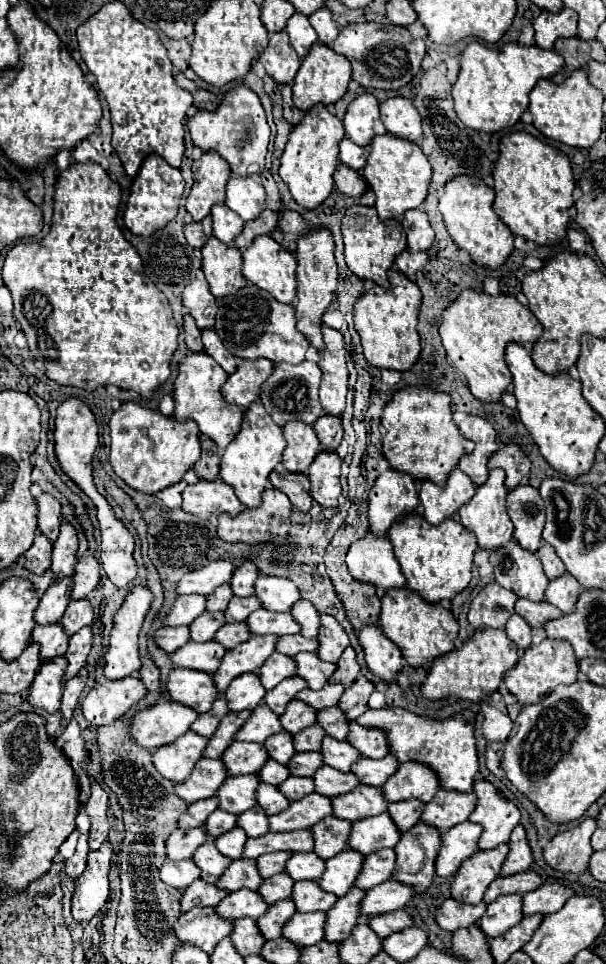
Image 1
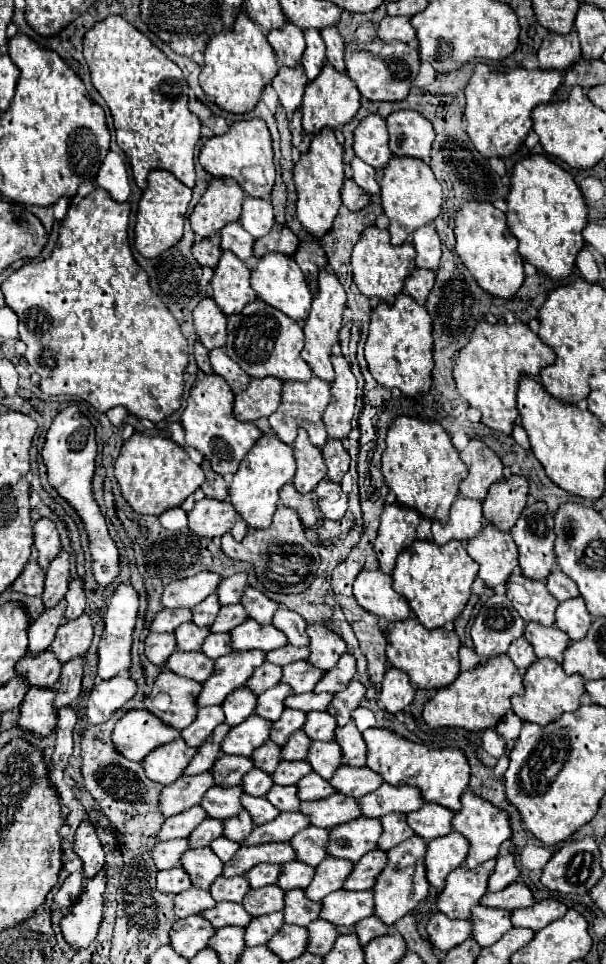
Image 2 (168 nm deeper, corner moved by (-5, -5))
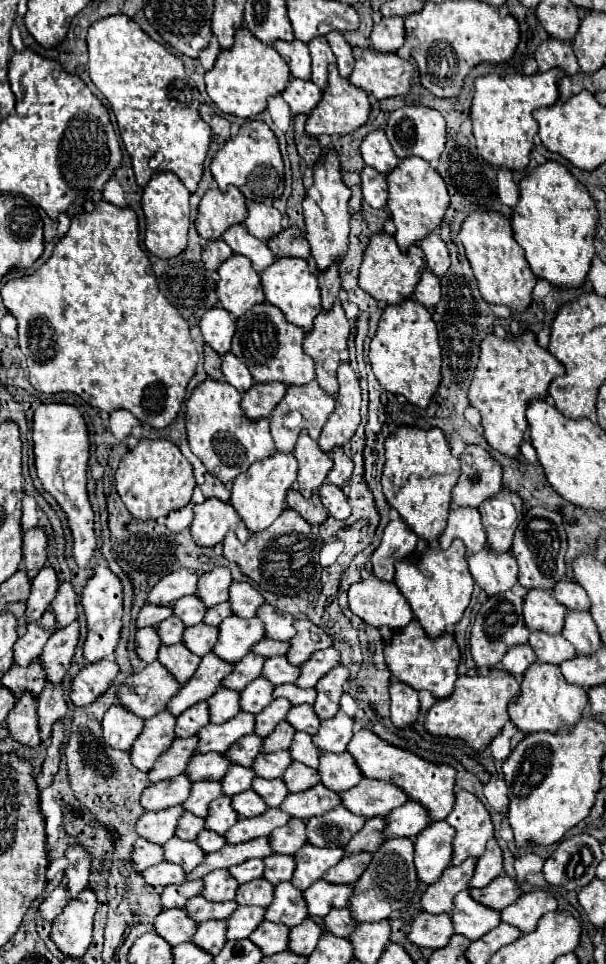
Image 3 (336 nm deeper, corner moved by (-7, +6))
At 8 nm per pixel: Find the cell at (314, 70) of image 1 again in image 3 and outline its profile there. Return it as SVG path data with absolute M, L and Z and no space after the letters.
M330 64L328 66L328 86L324 90L324 96L320 98L320 104L316 104L316 108L308 114L306 132L314 138L318 138L320 134L328 134L328 136L350 134L368 120L368 112L370 112L368 94L362 88L356 88L354 84L350 84L348 78L342 78L336 70L336 64Z

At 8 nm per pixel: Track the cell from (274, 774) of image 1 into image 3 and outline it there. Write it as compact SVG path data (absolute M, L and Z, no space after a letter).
M232 764L222 780L222 788L226 796L236 796L252 786L252 780L256 778L256 772L252 768L240 768L240 764Z

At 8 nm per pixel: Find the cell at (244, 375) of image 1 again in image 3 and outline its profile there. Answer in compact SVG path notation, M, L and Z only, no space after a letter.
M280 382L252 384L252 388L248 392L244 392L240 406L250 420L268 418L272 414L272 410L276 408L276 404L284 398L284 390L286 390L286 386Z

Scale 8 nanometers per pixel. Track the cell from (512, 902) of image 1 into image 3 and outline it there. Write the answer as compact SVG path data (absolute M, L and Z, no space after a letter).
M462 890L454 898L452 922L454 922L454 932L456 934L466 936L468 940L478 940L480 936L484 936L492 928L496 928L502 920L500 920L500 910L478 904L470 896L468 890Z

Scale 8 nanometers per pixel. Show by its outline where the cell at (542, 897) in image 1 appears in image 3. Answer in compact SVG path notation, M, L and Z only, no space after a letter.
M536 890L536 892L528 892L524 896L520 896L520 900L516 900L514 904L510 904L508 908L502 910L502 922L512 924L516 928L520 928L522 932L532 932L538 924L538 920L550 912L558 908L558 900L546 892L546 890Z

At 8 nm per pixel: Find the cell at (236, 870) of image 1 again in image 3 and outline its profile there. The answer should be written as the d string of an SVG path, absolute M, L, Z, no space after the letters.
M216 870L216 872L210 872L210 874L204 876L202 880L204 880L202 896L208 898L208 900L216 900L216 902L234 900L234 896L236 896L236 888L240 886L238 880L232 880L232 874L230 874L228 870Z

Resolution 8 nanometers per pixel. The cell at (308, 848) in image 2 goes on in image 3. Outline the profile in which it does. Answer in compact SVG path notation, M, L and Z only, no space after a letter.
M292 818L286 826L276 828L276 832L270 834L272 850L278 854L296 854L302 846L308 844L308 838L304 836L304 820Z

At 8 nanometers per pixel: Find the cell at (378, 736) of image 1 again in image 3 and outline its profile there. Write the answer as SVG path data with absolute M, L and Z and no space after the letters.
M338 712L338 716L320 724L320 732L312 740L322 752L346 752L348 740L352 740L354 734L352 726L354 720L344 712Z

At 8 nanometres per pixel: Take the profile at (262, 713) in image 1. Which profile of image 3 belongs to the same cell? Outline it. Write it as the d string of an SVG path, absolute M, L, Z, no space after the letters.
M240 712L238 716L234 716L232 720L224 722L224 724L208 724L198 732L200 744L198 744L198 752L220 752L224 754L236 740L240 740L242 736L248 736L254 732L254 714L250 712Z

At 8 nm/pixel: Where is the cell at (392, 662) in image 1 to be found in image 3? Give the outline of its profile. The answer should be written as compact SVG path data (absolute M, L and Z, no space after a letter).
M392 680L390 682L390 718L394 726L406 728L418 718L418 710L420 710L418 692L400 680Z

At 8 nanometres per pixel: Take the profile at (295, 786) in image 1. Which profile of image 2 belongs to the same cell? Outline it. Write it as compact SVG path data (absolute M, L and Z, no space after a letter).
M274 785L264 797L266 797L280 813L298 811L298 807L300 807L300 799L298 799L298 795L296 795L296 787L294 787L294 785L288 785L288 787Z

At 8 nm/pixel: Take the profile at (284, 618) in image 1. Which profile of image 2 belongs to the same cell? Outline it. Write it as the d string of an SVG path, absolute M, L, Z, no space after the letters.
M246 619L238 627L234 627L230 631L230 637L232 637L232 651L260 649L260 651L268 653L272 649L286 645L286 637L280 635L280 631L276 627L260 625L260 623L254 623L252 619Z

